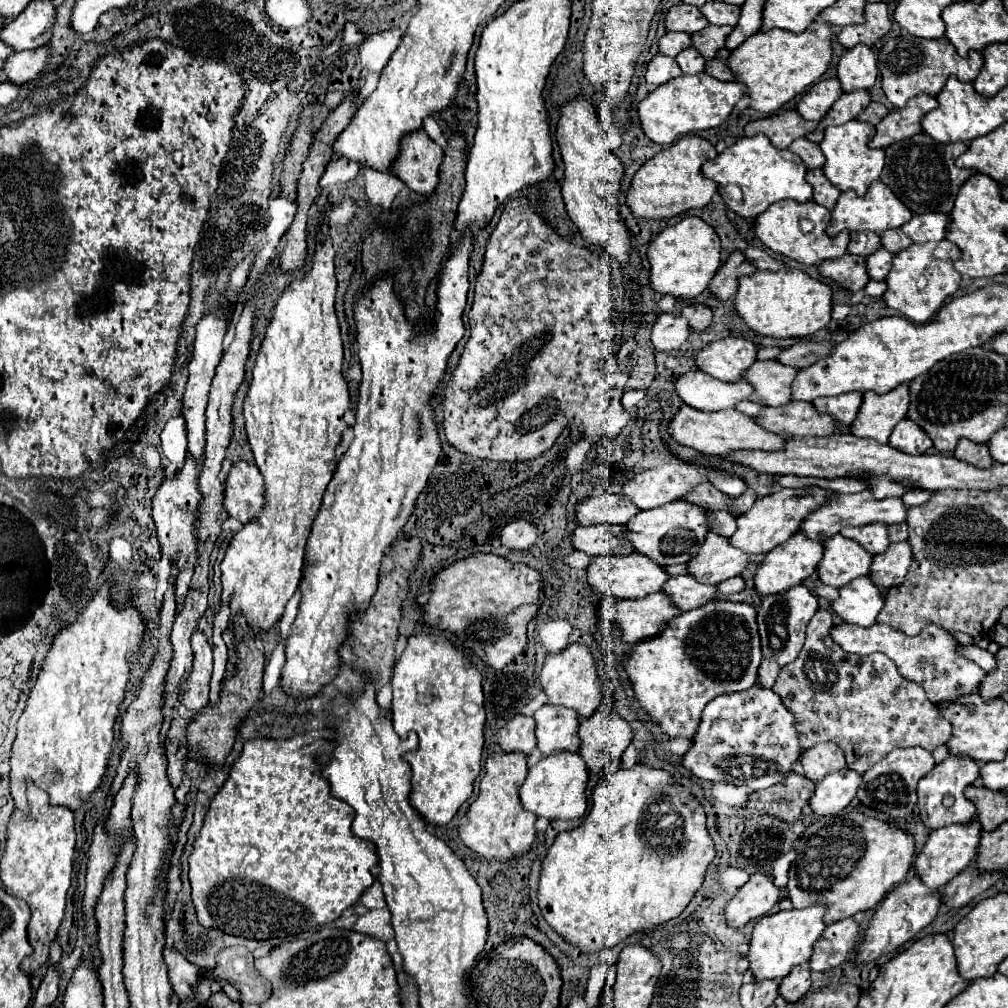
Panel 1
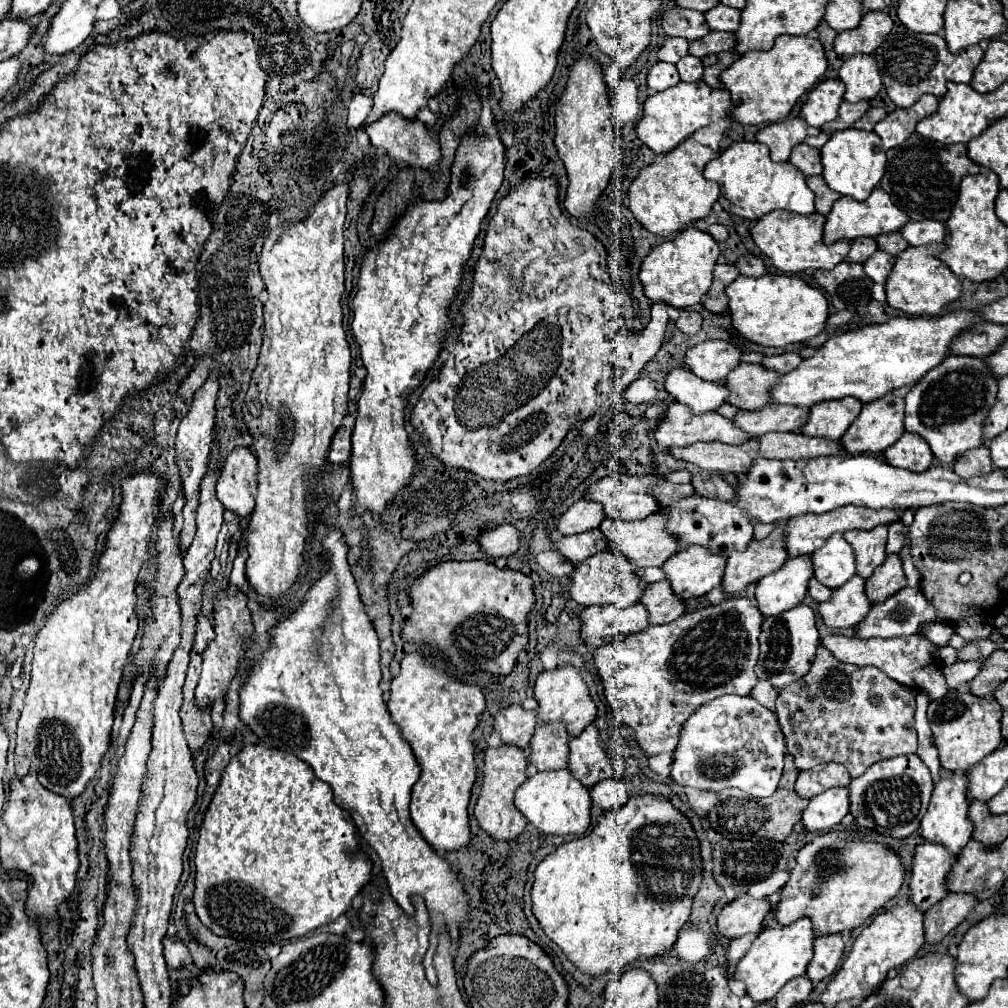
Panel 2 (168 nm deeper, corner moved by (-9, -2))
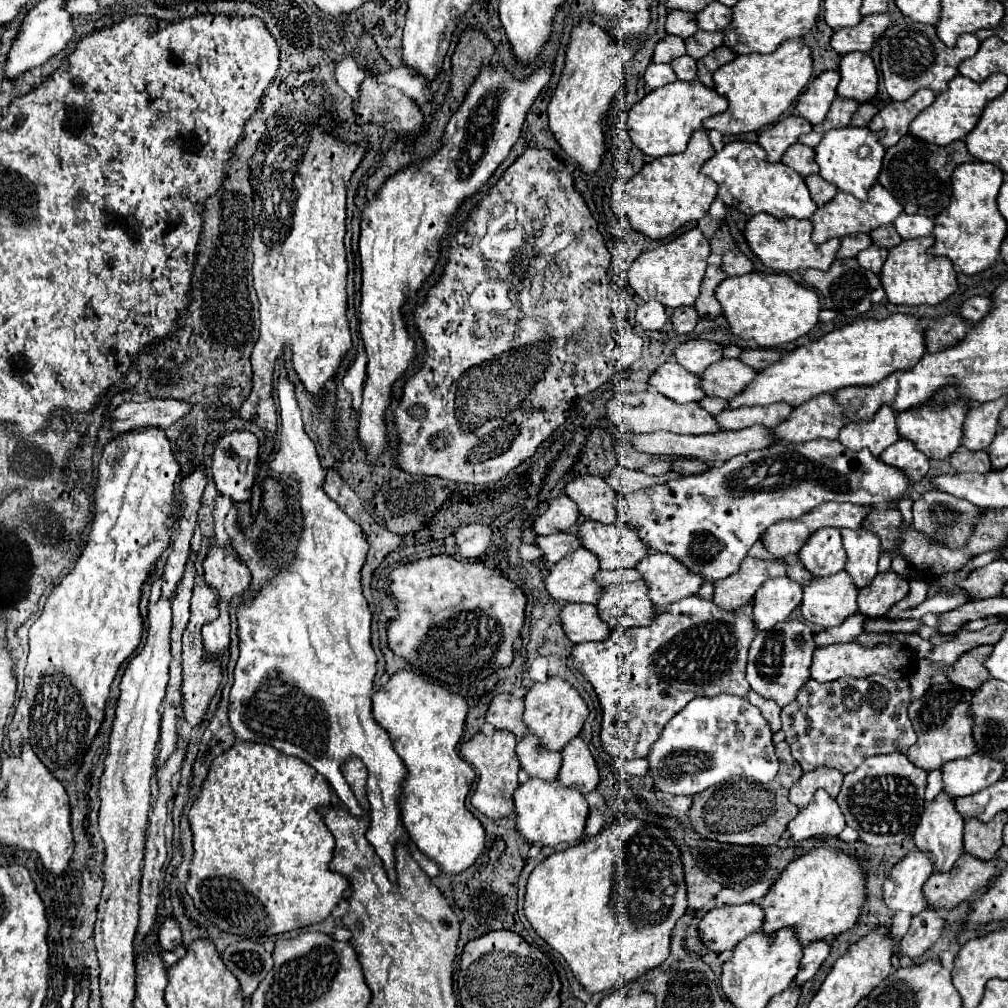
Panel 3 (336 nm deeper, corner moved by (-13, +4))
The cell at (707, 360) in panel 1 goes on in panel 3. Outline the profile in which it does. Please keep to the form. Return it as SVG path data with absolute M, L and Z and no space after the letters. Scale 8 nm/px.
M693 339L687 343L681 343L673 351L675 361L685 367L693 375L701 375L711 363L719 361L723 357L723 347L713 341Z

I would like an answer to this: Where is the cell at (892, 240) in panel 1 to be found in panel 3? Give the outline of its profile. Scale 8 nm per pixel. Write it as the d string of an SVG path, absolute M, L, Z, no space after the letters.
M885 225L885 227L873 229L873 231L869 233L869 237L873 239L873 243L875 243L877 247L885 247L885 249L891 249L891 247L895 247L895 245L901 243L901 237L899 237L899 233L895 231L893 225Z

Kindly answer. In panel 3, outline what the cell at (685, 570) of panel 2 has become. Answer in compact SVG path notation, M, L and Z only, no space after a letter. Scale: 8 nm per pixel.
M651 553L637 563L637 571L649 587L649 599L655 611L661 611L663 605L671 605L677 599L695 595L703 585L703 579L699 575L693 575L671 555Z

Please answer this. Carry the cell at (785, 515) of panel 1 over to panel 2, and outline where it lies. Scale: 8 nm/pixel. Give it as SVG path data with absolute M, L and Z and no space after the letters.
M781 521L781 525L773 527L769 537L751 539L745 551L729 555L723 579L723 589L727 593L743 593L745 585L763 579L787 561L785 525L787 521Z

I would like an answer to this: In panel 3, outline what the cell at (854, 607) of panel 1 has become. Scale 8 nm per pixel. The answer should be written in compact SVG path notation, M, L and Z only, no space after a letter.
M847 571L813 577L811 583L803 587L801 615L805 621L821 627L841 625L849 615L857 613L857 593L859 589Z

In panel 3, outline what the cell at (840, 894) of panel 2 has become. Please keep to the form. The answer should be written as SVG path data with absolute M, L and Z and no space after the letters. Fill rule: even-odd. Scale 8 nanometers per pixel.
M819 845L811 853L791 861L779 875L779 879L771 885L763 901L759 903L765 911L763 919L763 933L773 935L777 929L793 927L797 939L805 945L801 967L797 973L795 983L803 985L809 981L825 957L831 953L829 941L845 931L849 931L861 913L861 905L865 901L865 875L861 867L863 859L845 855L829 845ZM815 941L815 943L813 943ZM809 943L809 945L807 945Z

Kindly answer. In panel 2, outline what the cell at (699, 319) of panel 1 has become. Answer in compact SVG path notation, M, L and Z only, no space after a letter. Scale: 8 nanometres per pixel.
M683 309L681 315L679 315L679 319L677 319L675 323L677 323L677 327L679 327L683 333L695 335L695 333L701 331L703 317L701 317L699 311L693 311L693 309L687 309L687 311L685 311L685 309Z

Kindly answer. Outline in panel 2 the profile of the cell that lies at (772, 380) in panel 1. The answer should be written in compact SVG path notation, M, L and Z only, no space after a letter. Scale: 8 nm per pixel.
M741 363L725 377L725 385L731 389L729 403L747 411L763 409L773 403L771 389L779 379L781 375L765 369L763 365Z

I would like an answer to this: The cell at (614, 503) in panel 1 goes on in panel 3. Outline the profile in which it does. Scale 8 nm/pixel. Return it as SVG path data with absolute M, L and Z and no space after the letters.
M561 495L549 503L547 511L541 517L537 517L531 527L535 535L551 535L559 531L569 531L577 523L577 519L577 505L567 495Z

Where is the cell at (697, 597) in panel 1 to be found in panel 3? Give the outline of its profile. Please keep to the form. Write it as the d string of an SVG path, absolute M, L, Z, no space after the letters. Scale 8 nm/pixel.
M635 581L635 583L621 583L621 585L613 585L613 587L603 587L601 599L597 601L597 613L601 615L601 619L615 629L617 625L621 627L637 627L637 625L649 625L655 617L653 613L653 605L647 597L647 585L643 581Z

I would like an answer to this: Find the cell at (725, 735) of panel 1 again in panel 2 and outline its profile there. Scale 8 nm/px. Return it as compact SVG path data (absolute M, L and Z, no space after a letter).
M751 695L717 697L685 721L681 741L673 753L671 779L705 791L737 787L751 797L769 797L781 781L785 751L785 733L771 709L761 707Z

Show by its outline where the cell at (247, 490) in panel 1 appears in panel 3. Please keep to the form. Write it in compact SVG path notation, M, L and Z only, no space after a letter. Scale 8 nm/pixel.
M231 431L219 435L215 441L211 477L219 493L231 497L235 503L251 499L251 487L257 473L257 457L259 457L259 439L251 431Z

